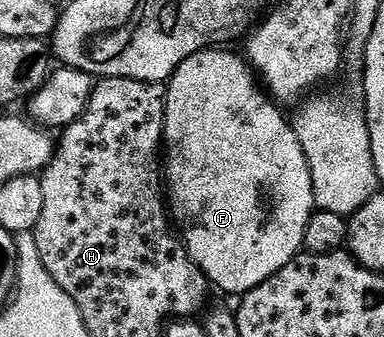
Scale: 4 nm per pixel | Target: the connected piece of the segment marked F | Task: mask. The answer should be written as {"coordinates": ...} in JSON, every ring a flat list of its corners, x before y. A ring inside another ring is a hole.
{"coordinates":[[227,48,198,50,189,60,176,68,166,83,167,103,163,121,163,145,165,151,165,198,169,203,169,214,174,225,183,229,181,241,187,248,187,255,207,277,208,283,227,294,242,296,257,288,265,280,272,278,285,264,289,264,304,249,307,240,307,225,317,207,313,196,313,176,309,172,309,160,305,160,305,148,297,140,297,132,282,109,269,97,266,89,257,81,257,75,242,57,239,58]]}

